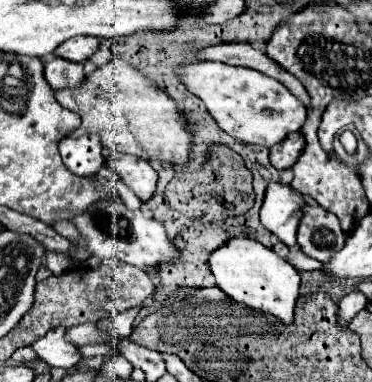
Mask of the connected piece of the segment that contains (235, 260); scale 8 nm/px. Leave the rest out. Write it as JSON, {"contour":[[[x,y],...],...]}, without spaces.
{"contour":[[[231,238],[209,254],[209,266],[217,286],[233,300],[243,302],[255,310],[269,312],[283,322],[293,322],[295,302],[299,298],[299,272],[271,248],[251,238]]]}

